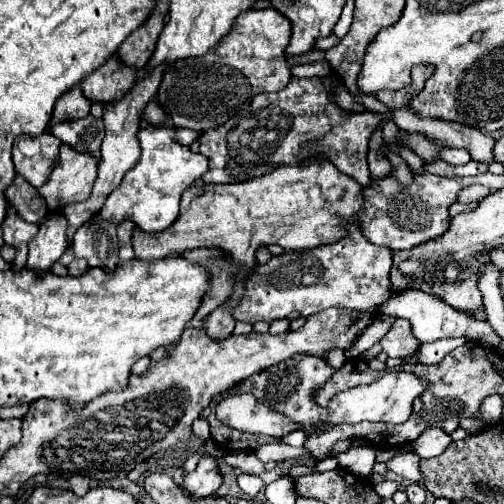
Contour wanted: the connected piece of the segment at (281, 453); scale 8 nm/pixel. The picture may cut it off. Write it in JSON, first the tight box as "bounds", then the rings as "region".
{"bounds":[259,443,308,463],"region":[[[279,443],[262,445],[259,448],[261,448],[261,461],[263,463],[293,459],[308,452],[304,446],[292,447]]]}

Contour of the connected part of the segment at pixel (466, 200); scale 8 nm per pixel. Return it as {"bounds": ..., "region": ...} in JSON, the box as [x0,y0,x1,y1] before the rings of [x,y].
{"bounds":[459,185,491,205],"region":[[[471,185],[471,187],[465,187],[465,189],[461,189],[459,191],[459,203],[463,203],[463,205],[469,205],[469,203],[473,203],[473,201],[483,201],[487,195],[489,195],[491,191],[487,189],[487,187],[483,187],[483,185]]]}

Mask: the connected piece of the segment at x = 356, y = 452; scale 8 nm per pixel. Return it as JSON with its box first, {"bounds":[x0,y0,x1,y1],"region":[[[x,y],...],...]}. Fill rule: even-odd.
{"bounds":[335,446,377,475],"region":[[[369,446],[351,447],[339,455],[335,455],[339,467],[357,473],[357,475],[371,475],[373,471],[373,463],[375,463],[377,451]]]}

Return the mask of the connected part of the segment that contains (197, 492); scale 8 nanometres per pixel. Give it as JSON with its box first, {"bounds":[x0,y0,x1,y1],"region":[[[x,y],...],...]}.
{"bounds":[183,457,221,499],"region":[[[203,457],[193,473],[187,473],[183,479],[183,491],[191,499],[201,499],[213,495],[221,485],[221,475],[217,471],[217,463],[211,457]]]}

